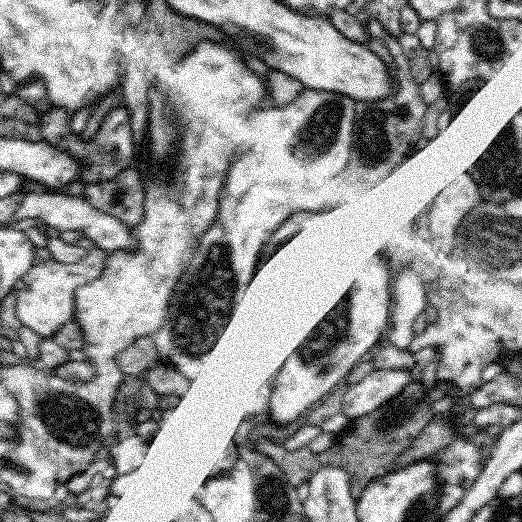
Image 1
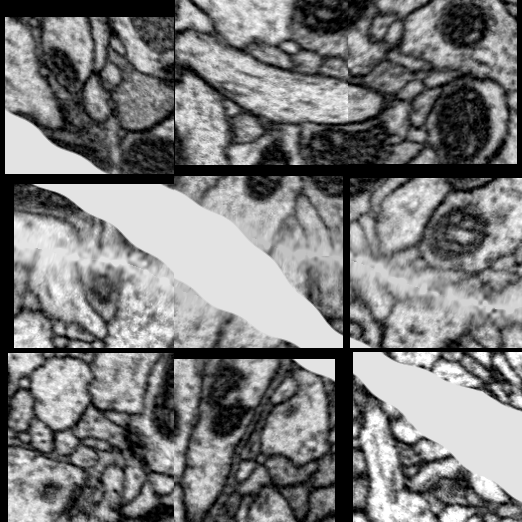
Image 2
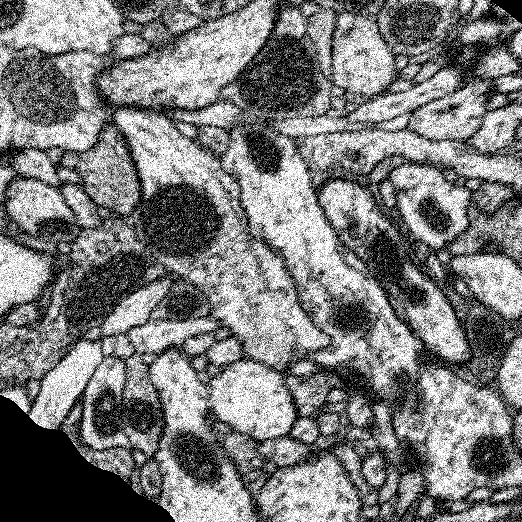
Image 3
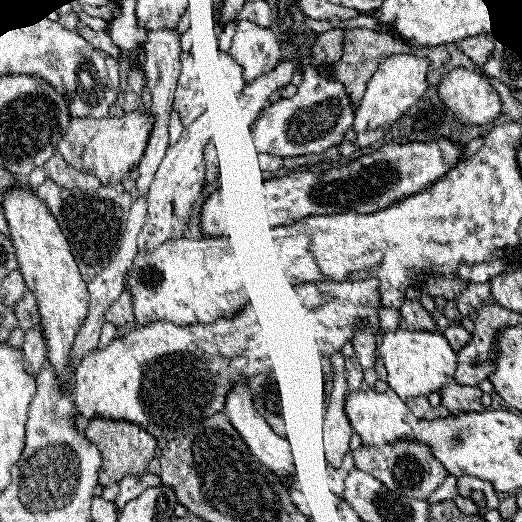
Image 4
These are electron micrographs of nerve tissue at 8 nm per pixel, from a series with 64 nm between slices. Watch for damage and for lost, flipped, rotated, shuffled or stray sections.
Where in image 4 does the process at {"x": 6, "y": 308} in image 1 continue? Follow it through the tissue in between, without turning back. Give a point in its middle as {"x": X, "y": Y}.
{"x": 455, "y": 396}

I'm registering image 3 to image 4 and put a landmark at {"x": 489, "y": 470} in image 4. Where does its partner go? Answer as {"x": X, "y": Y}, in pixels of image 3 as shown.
{"x": 176, "y": 501}

